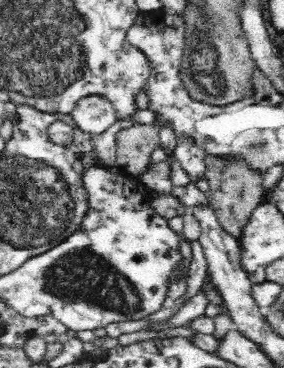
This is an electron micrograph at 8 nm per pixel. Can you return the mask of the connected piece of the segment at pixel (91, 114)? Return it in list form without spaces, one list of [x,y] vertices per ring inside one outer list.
[[[87,94],[79,98],[70,115],[75,123],[91,135],[100,135],[118,120],[114,104],[104,94]]]

